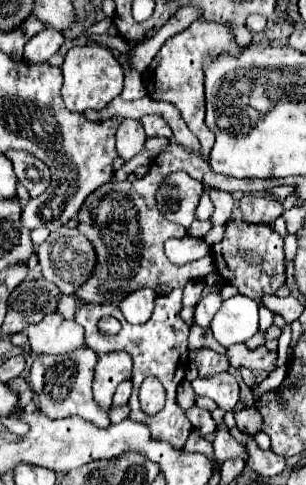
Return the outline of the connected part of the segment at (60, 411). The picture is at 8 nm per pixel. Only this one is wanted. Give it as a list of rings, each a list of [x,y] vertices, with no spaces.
[[[77,349],[73,353],[63,355],[39,355],[29,371],[29,385],[37,395],[37,407],[41,413],[45,413],[49,419],[61,419],[61,417],[83,417],[85,421],[97,425],[97,427],[109,427],[109,415],[101,411],[91,395],[91,379],[93,379],[93,367],[95,367],[97,355],[93,349]]]

